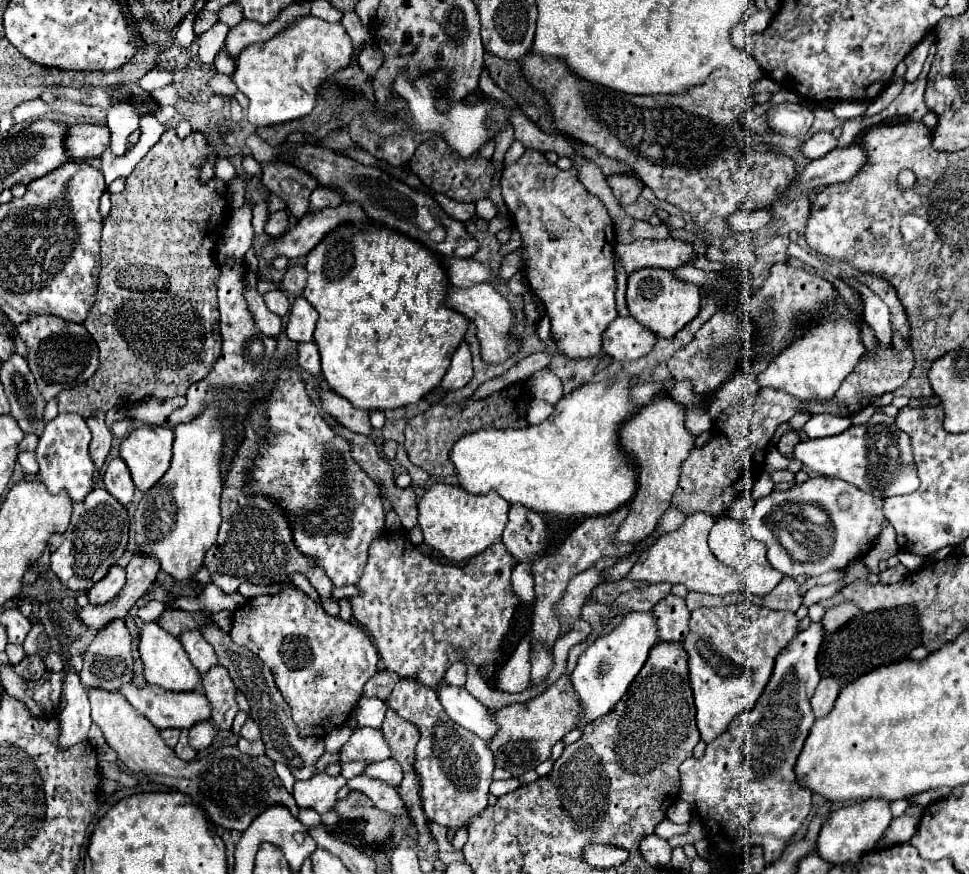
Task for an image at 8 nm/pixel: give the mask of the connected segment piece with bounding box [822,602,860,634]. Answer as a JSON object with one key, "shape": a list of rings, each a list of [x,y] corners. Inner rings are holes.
{"shape":[[[842,602],[830,610],[826,610],[824,618],[822,618],[822,628],[826,634],[836,632],[844,622],[848,622],[850,618],[854,618],[860,612],[860,608],[854,602]]]}

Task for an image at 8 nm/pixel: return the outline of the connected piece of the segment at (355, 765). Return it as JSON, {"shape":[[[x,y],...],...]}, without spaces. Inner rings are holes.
{"shape":[[[350,762],[350,764],[342,764],[342,776],[346,778],[346,780],[350,780],[350,778],[354,778],[354,776],[358,776],[358,774],[362,774],[362,770],[366,768],[368,764],[360,764],[360,762]]]}

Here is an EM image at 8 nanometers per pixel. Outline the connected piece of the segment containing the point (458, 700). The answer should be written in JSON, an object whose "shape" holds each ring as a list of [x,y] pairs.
{"shape":[[[440,680],[440,684],[434,690],[446,714],[456,724],[474,732],[486,742],[492,738],[492,732],[496,732],[496,724],[492,724],[492,716],[488,714],[488,708],[484,708],[466,688],[450,686],[446,680]]]}

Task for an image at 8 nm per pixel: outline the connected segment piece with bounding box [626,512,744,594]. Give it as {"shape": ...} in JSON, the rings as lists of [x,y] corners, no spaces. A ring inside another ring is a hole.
{"shape":[[[704,512],[690,514],[676,532],[662,534],[654,546],[644,550],[626,578],[644,580],[648,584],[660,584],[660,582],[684,584],[688,590],[702,592],[702,594],[730,594],[730,592],[744,590],[736,570],[716,560],[716,556],[710,552],[706,538],[712,526],[714,526],[712,516]]]}

